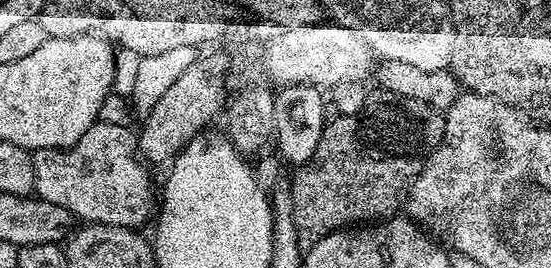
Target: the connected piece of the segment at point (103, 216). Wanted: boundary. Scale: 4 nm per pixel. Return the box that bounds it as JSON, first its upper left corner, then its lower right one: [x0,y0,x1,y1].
[33,119,156,230]

